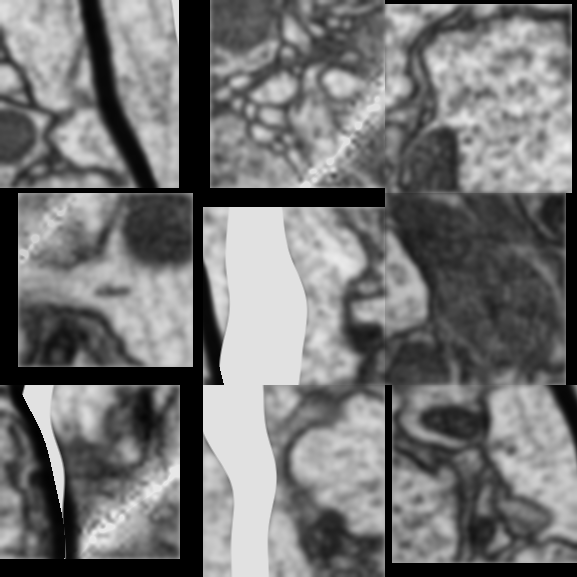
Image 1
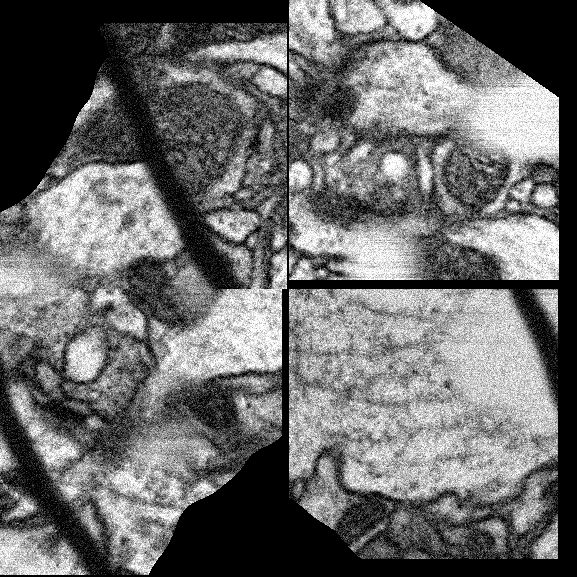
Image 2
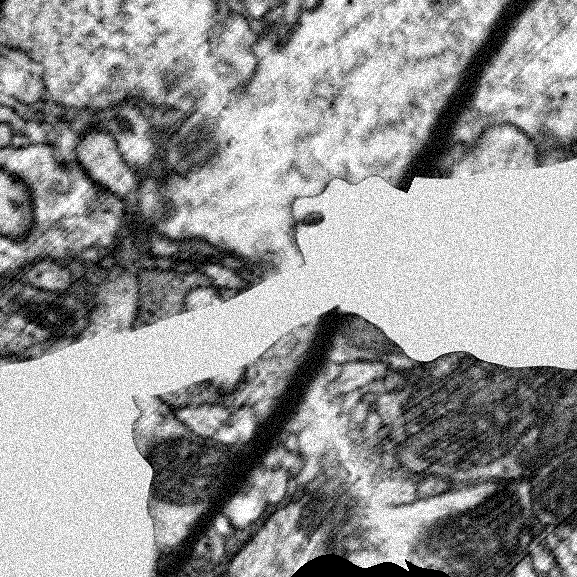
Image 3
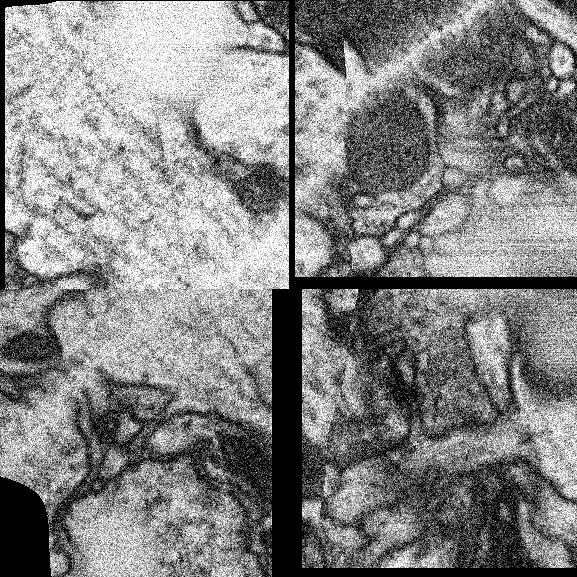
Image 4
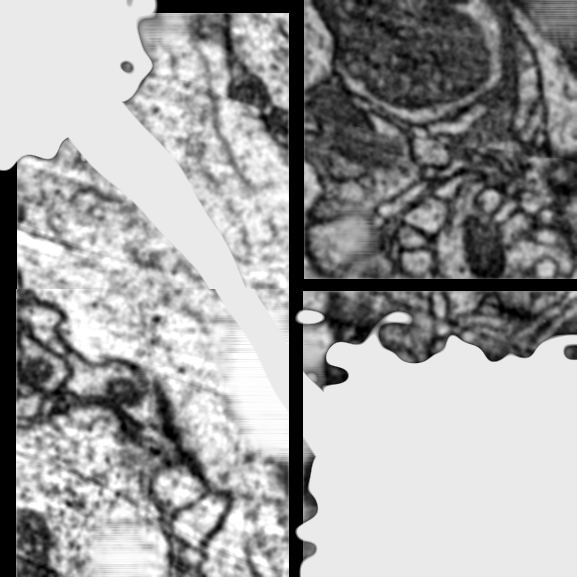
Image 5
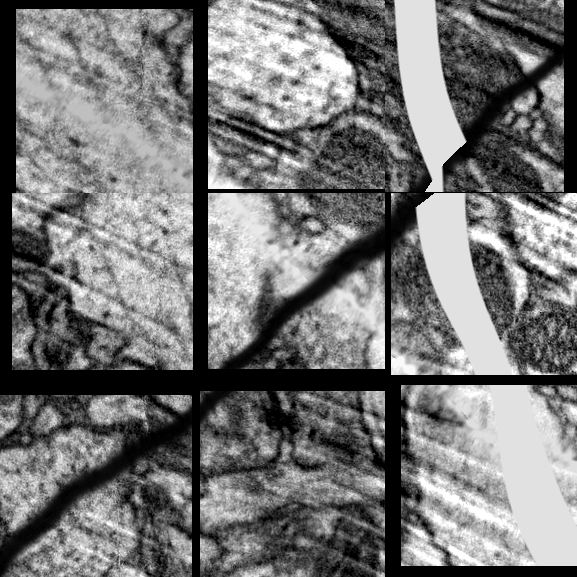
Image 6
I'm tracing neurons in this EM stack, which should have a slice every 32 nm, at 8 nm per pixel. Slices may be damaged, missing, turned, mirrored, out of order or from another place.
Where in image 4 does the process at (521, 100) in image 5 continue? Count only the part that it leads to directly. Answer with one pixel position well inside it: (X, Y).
(562, 62)

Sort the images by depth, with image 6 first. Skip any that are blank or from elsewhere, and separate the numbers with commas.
6, 4, 1, 3, 2, 5

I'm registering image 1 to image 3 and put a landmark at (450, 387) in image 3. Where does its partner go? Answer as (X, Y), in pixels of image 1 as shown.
(470, 331)

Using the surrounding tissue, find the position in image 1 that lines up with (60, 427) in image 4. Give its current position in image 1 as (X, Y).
(444, 521)

